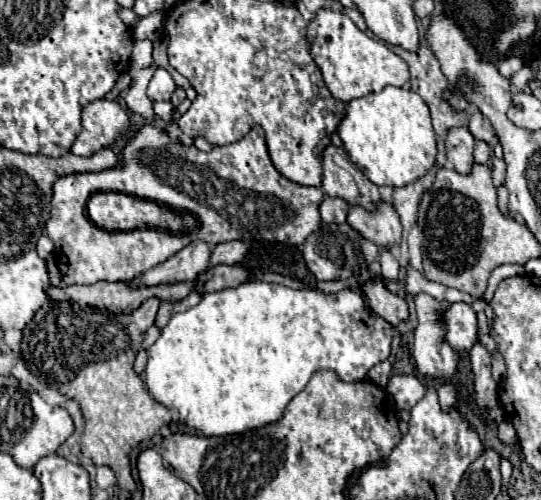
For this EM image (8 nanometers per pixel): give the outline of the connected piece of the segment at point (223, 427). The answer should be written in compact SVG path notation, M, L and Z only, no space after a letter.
M260 280L246 282L238 288L206 292L196 306L188 308L186 312L174 314L170 318L170 322L162 328L162 334L156 340L156 344L152 344L150 350L148 350L148 366L146 366L148 392L156 402L164 404L170 410L178 410L180 420L184 424L188 424L190 428L200 430L204 436L244 434L248 430L256 430L256 428L272 424L272 422L278 422L284 414L288 400L292 400L298 392L302 392L304 386L308 384L310 376L318 370L332 370L332 372L336 372L338 380L342 380L342 382L362 382L366 378L366 372L372 366L376 366L378 362L384 362L390 356L390 344L392 344L392 338L394 338L396 332L398 332L396 326L388 324L384 318L376 316L376 312L372 312L366 306L362 292L342 290L342 292L336 292L336 294L324 294L324 292L316 292L316 290L292 290L292 288L286 288L286 286L280 286L280 284L268 284L268 282L260 282Z

